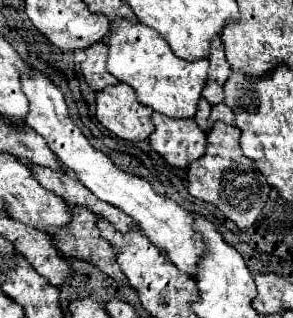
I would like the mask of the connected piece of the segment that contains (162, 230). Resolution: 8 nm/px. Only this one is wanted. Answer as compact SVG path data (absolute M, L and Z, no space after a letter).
M31 69L29 75L21 77L21 83L29 99L29 115L25 121L31 129L35 129L47 141L49 149L55 153L61 165L65 165L65 169L75 179L79 179L95 197L115 205L117 209L133 217L139 223L141 231L149 237L149 241L155 243L177 269L181 269L183 273L195 279L197 265L205 251L205 243L201 233L193 229L193 215L185 211L183 207L179 207L169 197L157 195L147 179L121 171L105 153L93 149L89 141L85 139L85 135L79 131L79 127L69 119L67 103L63 101L61 91L49 81L45 73Z

